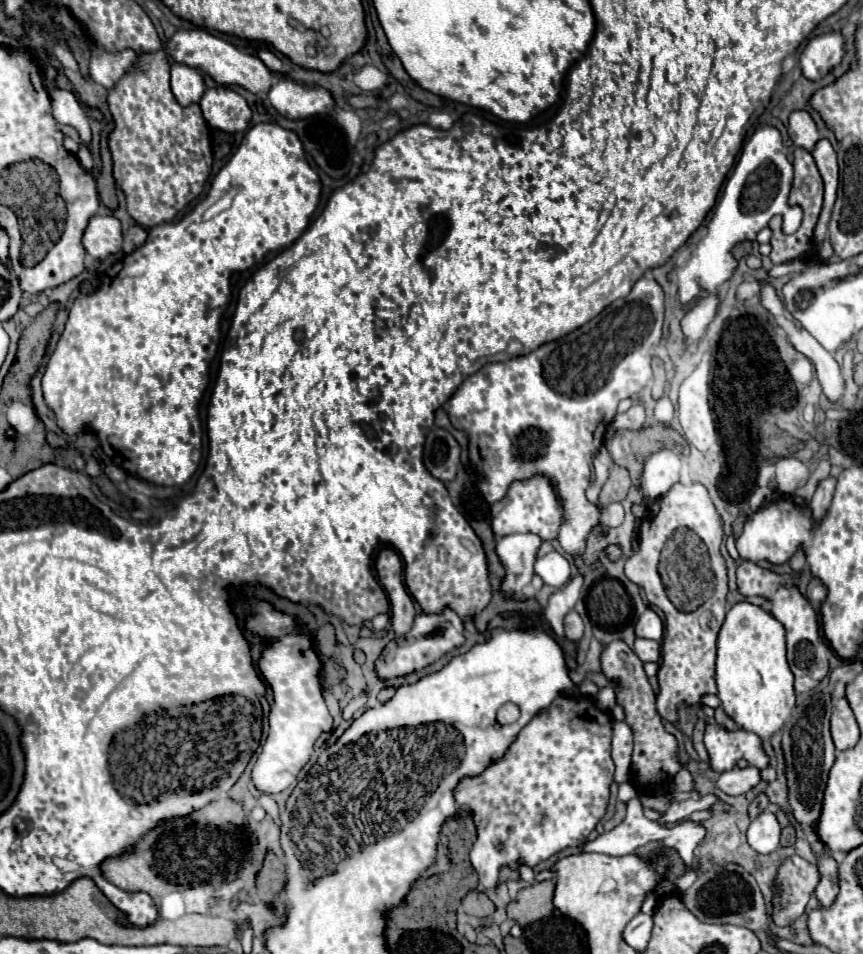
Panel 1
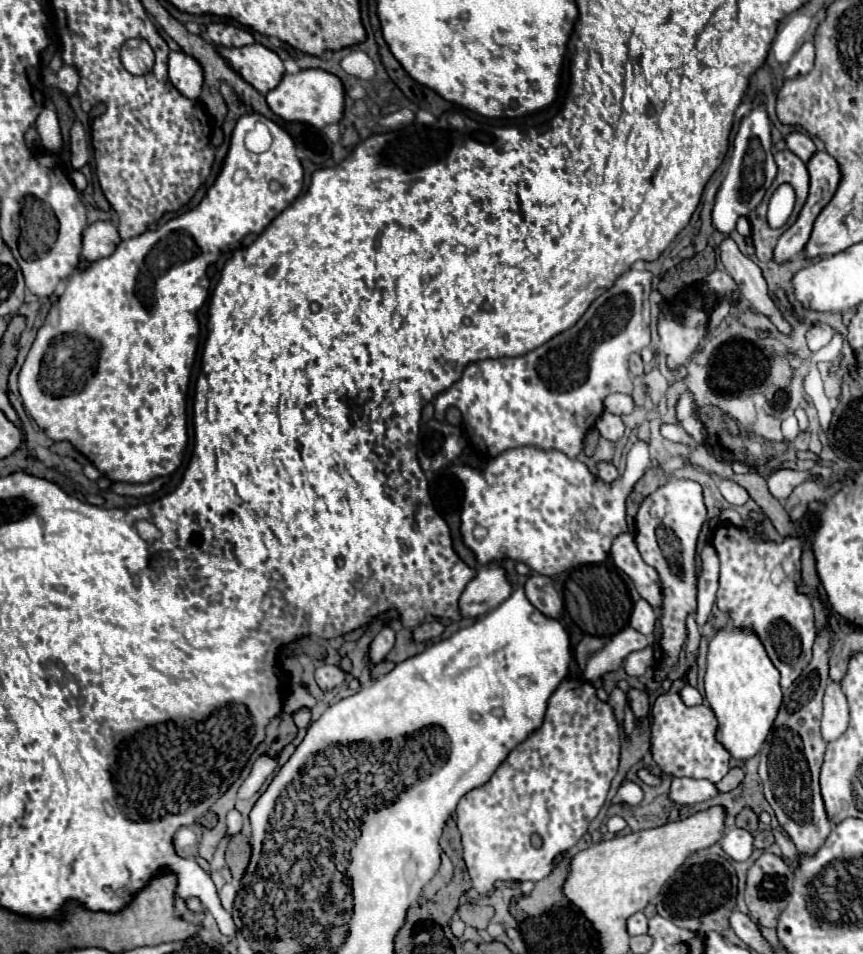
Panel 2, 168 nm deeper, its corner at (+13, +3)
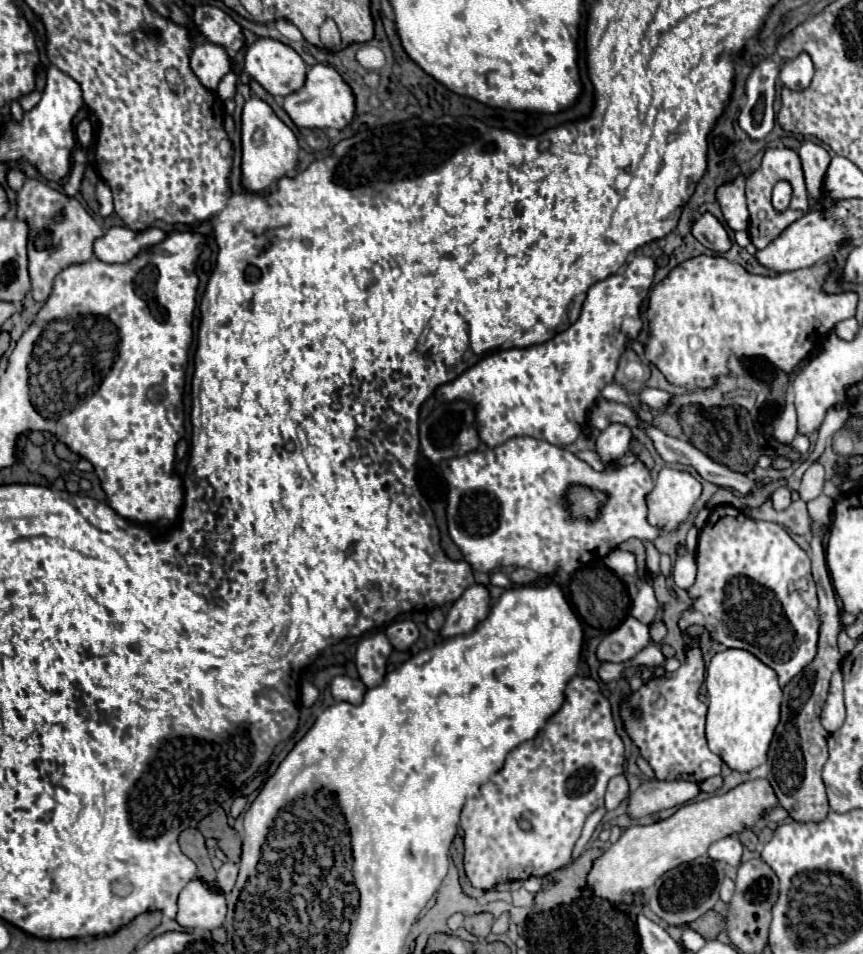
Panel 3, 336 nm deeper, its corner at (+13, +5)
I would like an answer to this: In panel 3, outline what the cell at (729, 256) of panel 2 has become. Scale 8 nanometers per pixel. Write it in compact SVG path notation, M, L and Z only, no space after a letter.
M705 213L697 219L697 223L693 225L693 235L711 251L717 253L717 249L721 251L727 251L731 249L731 239L725 231L725 227L711 215L711 213Z

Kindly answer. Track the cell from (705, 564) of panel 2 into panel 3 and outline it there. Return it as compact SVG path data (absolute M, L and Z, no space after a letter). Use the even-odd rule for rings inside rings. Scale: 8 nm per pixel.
M691 637L691 643L687 645L687 661L675 673L665 673L663 677L645 683L621 707L621 715L625 719L625 729L629 737L639 747L647 763L653 767L655 779L659 781L685 779L701 783L721 773L723 759L707 747L705 739L707 705L699 701L703 673L705 663L699 647L699 637ZM631 707L641 709L641 719L635 719L631 715Z

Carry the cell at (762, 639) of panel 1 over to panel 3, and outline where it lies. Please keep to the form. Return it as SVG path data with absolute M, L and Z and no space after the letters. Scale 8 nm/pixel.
M723 649L717 655L713 655L707 675L705 675L705 687L709 697L709 713L707 713L707 743L713 753L717 753L731 769L745 773L755 769L757 765L765 763L767 749L773 739L775 727L779 723L779 705L783 692L777 683L777 673L759 661L755 655L747 653L745 649Z

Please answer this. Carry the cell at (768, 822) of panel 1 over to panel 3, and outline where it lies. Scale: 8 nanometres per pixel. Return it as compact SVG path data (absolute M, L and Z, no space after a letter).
M723 837L719 841L715 841L709 847L709 855L715 861L725 861L729 865L739 865L741 863L741 853L743 853L743 845L737 837Z

